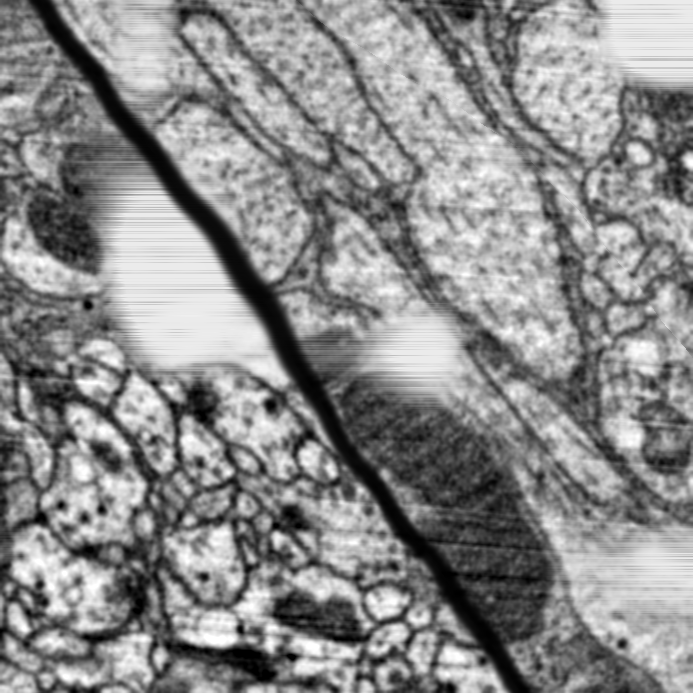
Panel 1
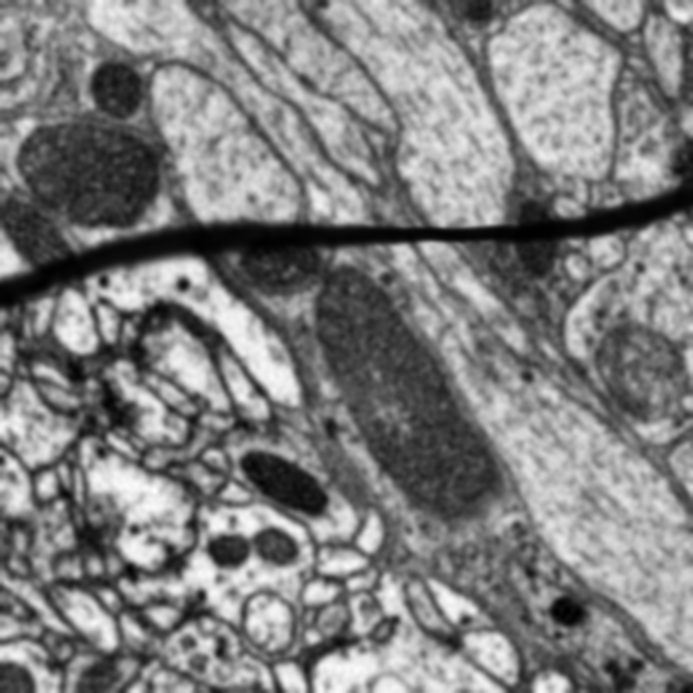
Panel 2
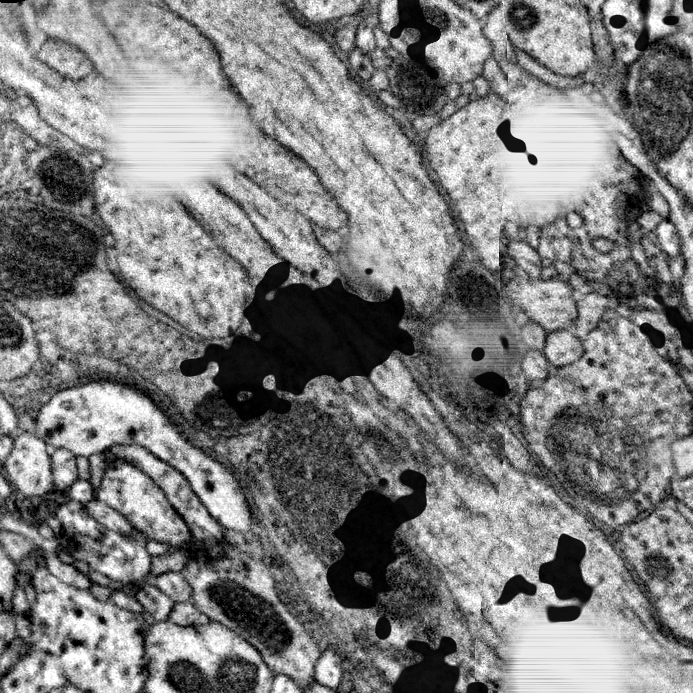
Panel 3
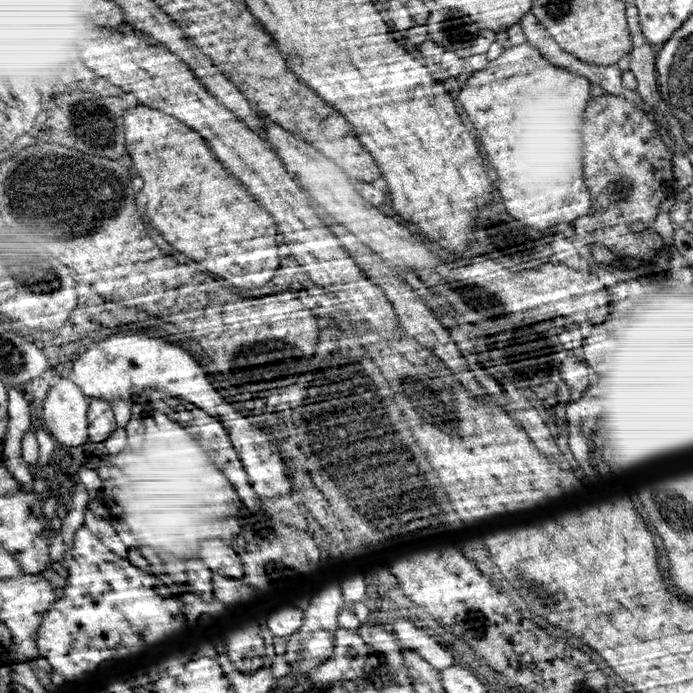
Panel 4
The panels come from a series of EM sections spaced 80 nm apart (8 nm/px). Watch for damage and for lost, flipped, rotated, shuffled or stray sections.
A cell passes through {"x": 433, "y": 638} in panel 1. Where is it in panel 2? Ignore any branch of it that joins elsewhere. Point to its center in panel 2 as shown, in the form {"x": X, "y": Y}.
{"x": 366, "y": 614}

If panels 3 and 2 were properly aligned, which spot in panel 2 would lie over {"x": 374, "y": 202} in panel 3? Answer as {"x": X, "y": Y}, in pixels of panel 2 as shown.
{"x": 422, "y": 106}

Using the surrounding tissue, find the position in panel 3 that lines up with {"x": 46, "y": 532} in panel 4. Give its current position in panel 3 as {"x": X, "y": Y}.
{"x": 5, "y": 577}

